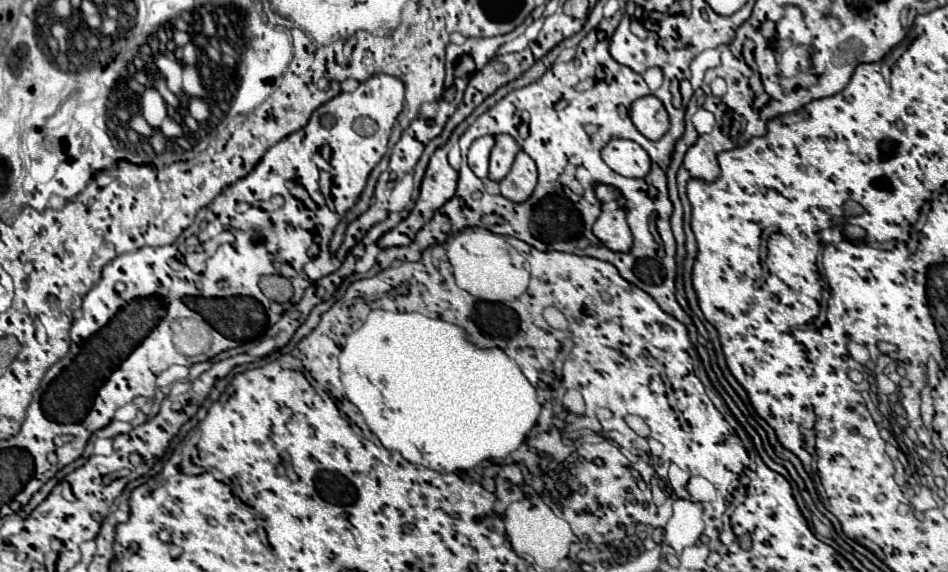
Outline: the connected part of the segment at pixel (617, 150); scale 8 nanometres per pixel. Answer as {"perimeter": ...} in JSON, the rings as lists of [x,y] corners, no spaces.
{"perimeter":[[[612,139],[602,149],[604,163],[624,177],[644,177],[650,171],[648,153],[628,139]]]}

